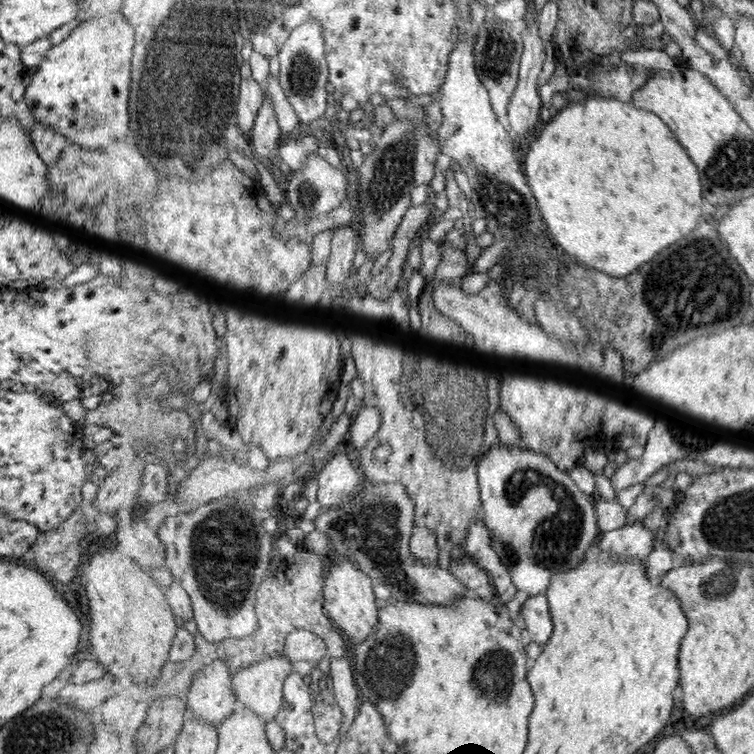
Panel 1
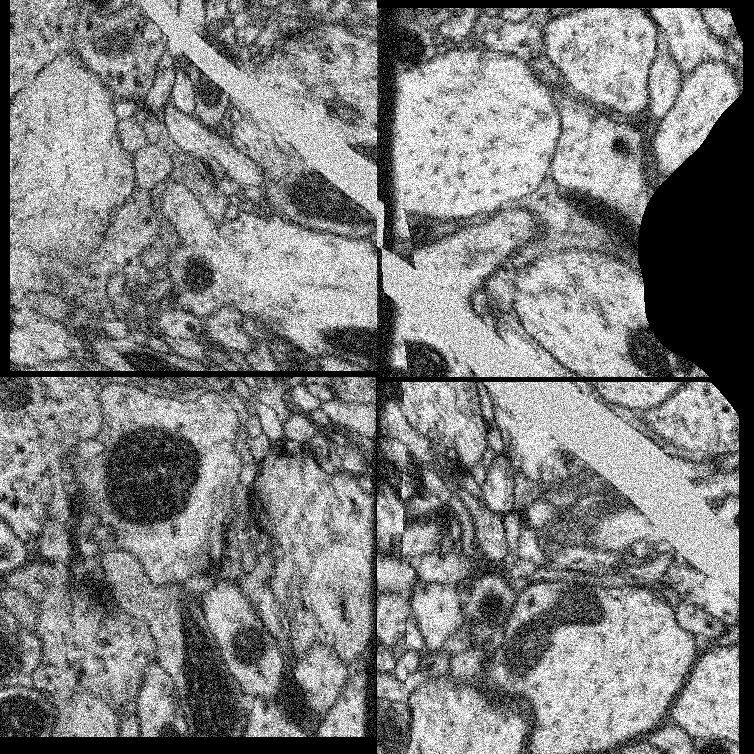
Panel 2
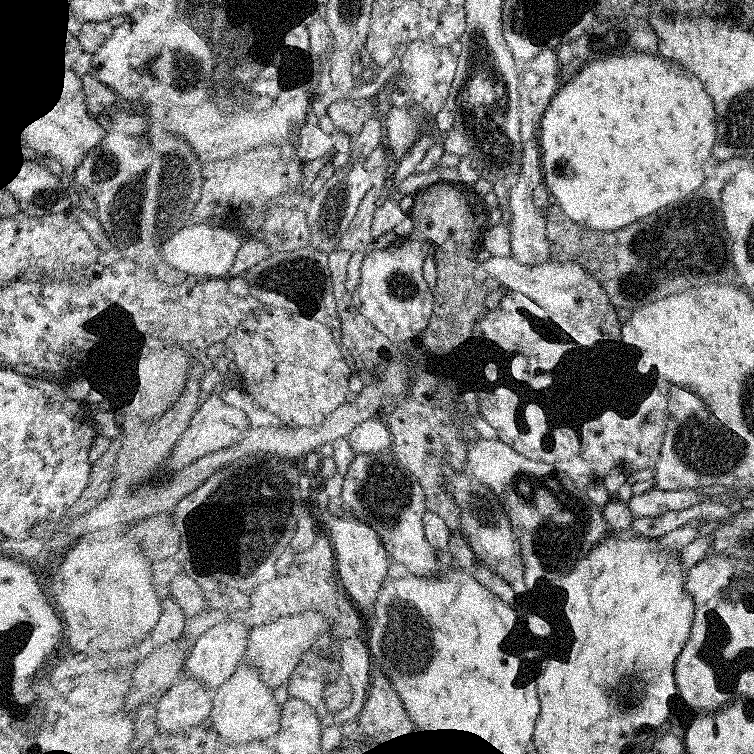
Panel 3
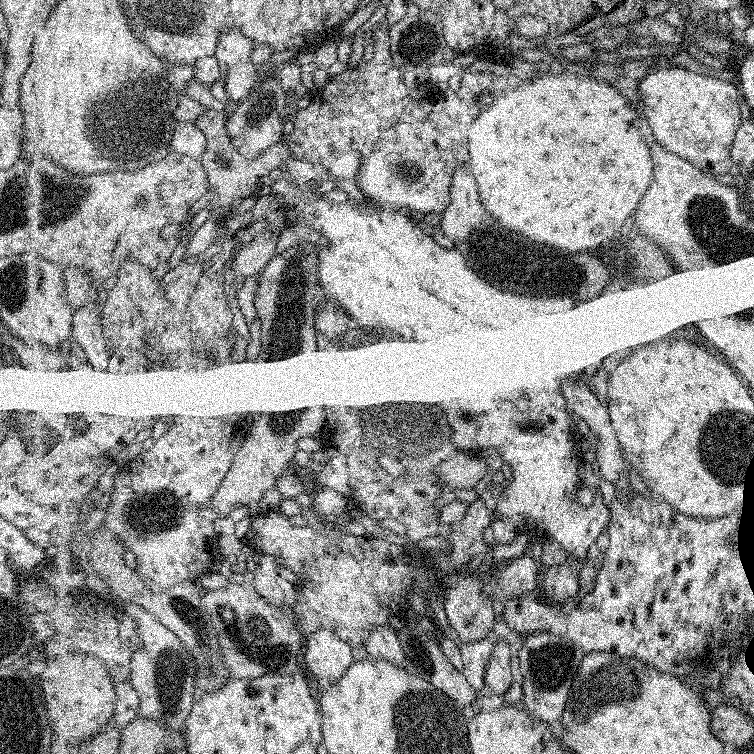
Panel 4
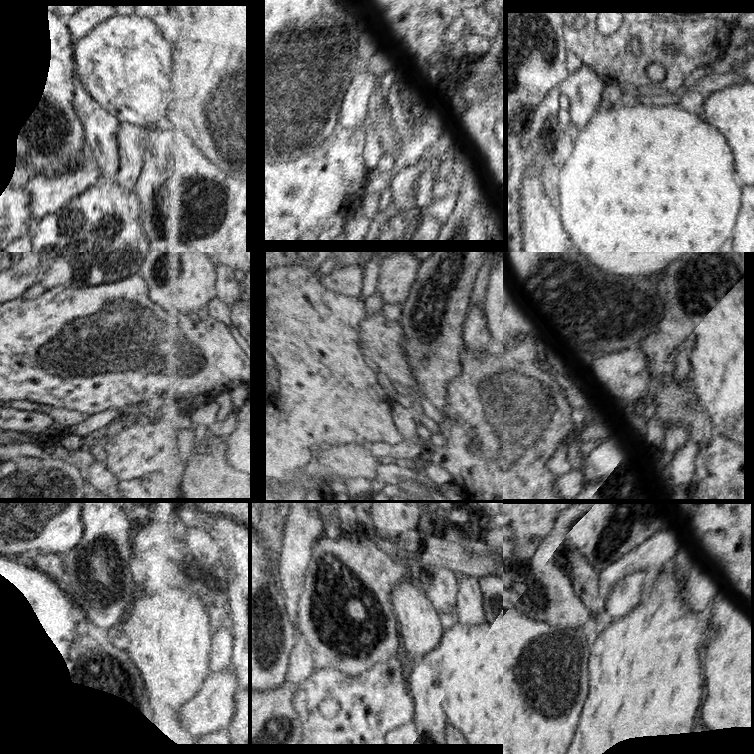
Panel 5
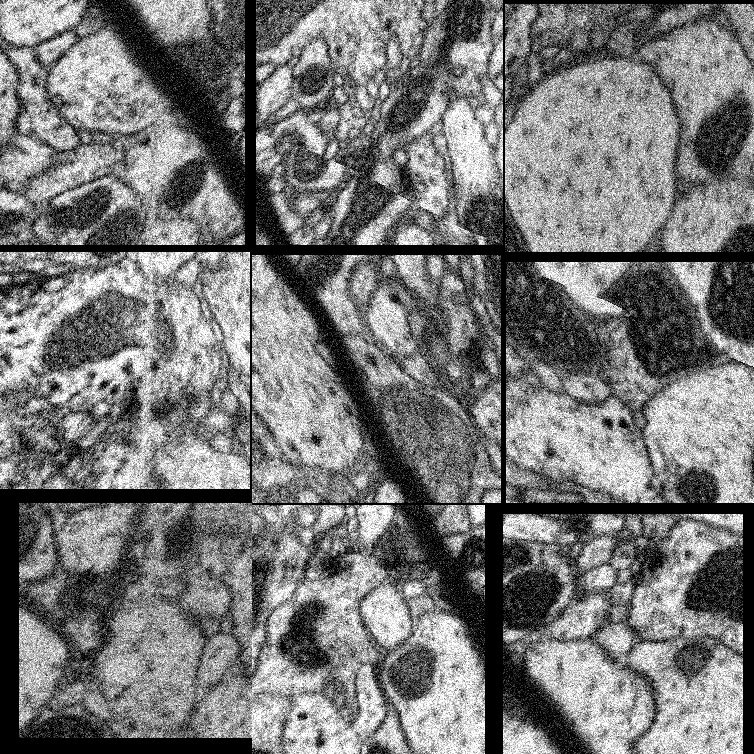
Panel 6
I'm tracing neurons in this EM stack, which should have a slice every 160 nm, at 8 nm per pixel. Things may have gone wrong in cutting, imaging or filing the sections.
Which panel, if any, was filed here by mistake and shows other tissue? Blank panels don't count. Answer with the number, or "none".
none

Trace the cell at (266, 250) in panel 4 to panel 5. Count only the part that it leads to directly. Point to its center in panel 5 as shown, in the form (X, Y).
(398, 272)

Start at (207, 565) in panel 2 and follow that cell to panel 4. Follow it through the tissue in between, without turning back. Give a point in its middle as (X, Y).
(157, 497)

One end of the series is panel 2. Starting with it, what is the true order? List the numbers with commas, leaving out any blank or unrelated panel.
2, 4, 5, 6, 1, 3

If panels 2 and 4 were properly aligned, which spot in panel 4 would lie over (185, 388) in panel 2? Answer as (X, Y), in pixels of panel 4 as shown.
(192, 437)

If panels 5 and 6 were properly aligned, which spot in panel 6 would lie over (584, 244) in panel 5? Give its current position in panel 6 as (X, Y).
(515, 235)

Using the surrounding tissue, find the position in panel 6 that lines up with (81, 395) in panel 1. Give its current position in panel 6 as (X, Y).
(102, 384)

